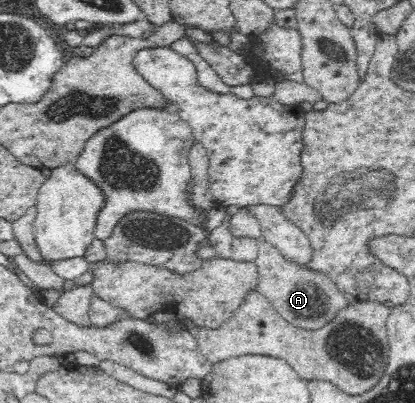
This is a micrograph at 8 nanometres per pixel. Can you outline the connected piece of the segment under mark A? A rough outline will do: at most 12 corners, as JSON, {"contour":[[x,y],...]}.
{"contour":[[260,240],[257,290],[292,325],[323,328],[345,298],[329,275]]}

